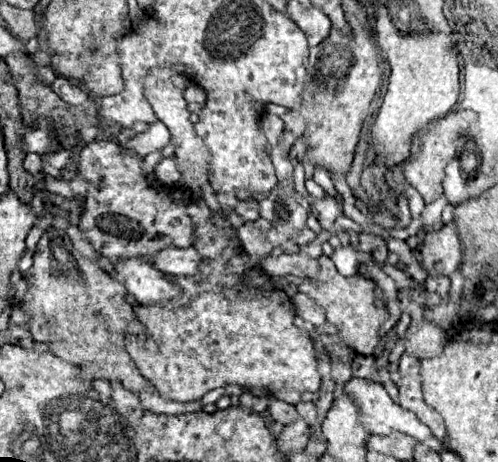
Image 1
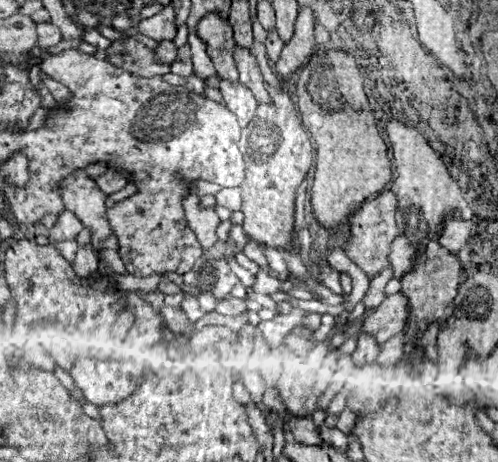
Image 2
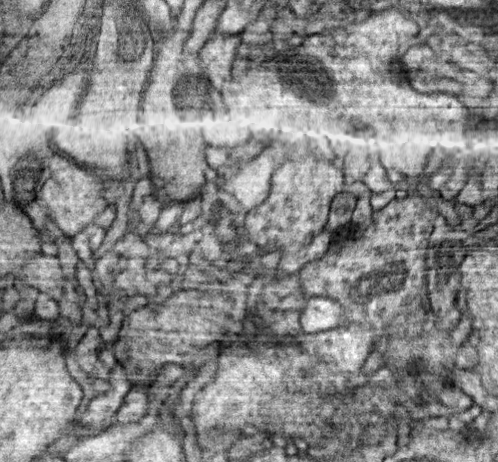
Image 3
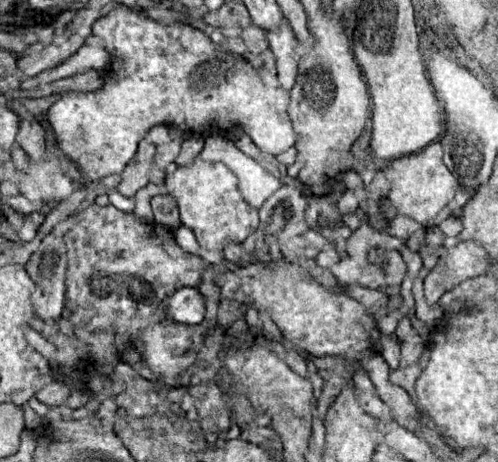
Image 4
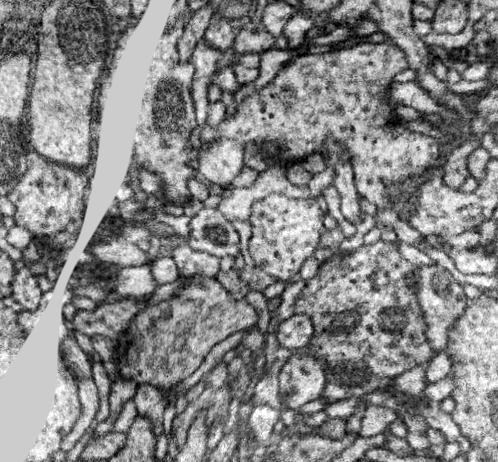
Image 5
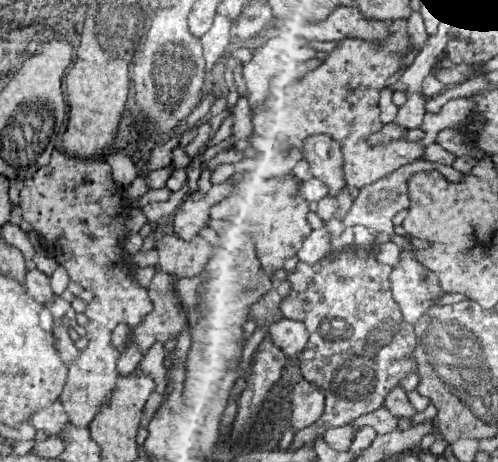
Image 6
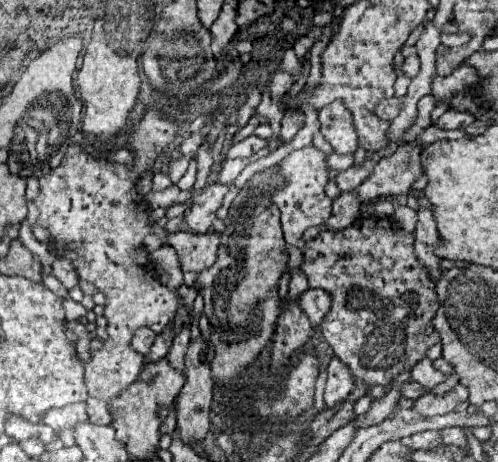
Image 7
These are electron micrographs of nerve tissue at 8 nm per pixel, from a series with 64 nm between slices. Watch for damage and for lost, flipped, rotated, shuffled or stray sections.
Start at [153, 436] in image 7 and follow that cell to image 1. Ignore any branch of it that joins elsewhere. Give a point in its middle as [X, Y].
[343, 432]

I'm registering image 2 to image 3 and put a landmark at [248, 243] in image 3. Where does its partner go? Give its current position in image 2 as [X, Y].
[193, 273]

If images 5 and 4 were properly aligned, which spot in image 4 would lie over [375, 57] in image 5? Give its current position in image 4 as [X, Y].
[123, 28]

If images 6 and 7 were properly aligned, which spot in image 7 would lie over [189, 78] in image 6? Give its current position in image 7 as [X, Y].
[199, 73]

